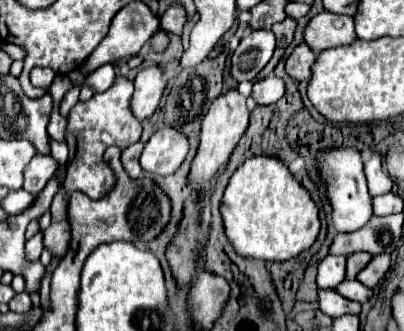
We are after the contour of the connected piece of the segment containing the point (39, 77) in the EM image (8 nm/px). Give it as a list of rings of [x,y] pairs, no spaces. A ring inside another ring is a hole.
[[[34,68],[30,74],[30,80],[33,85],[44,88],[47,92],[56,76],[56,73],[50,68]]]

